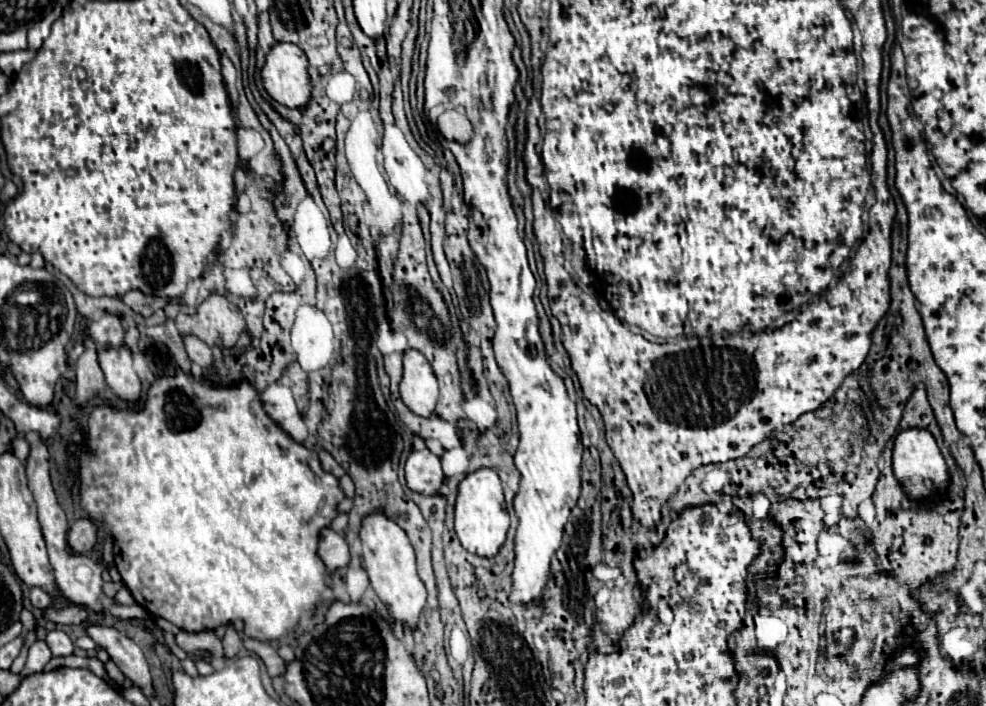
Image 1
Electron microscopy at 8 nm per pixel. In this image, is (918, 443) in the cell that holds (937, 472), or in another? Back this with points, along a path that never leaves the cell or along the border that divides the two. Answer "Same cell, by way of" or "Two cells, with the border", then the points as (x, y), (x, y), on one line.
Same cell, by way of (928, 456)

